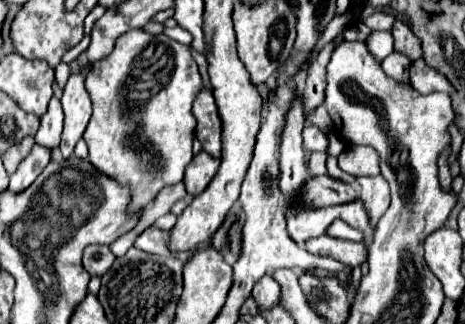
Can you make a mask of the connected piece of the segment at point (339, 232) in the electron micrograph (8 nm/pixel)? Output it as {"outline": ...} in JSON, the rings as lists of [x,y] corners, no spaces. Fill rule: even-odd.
{"outline":[[[332,222],[328,226],[328,236],[332,238],[342,238],[342,240],[352,240],[352,242],[360,242],[362,240],[362,232],[360,230],[354,230],[350,226],[346,226],[346,222]]]}

